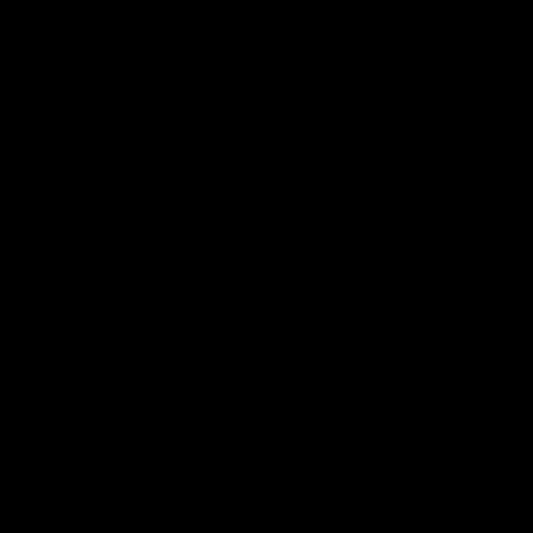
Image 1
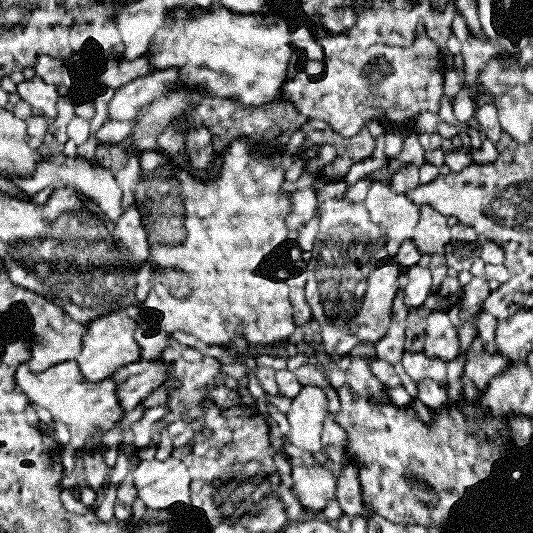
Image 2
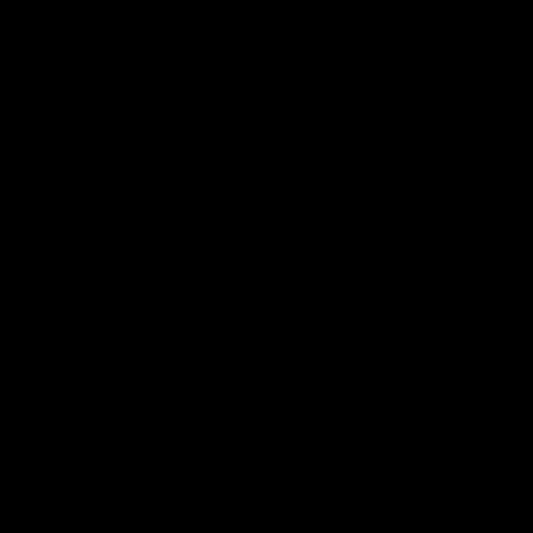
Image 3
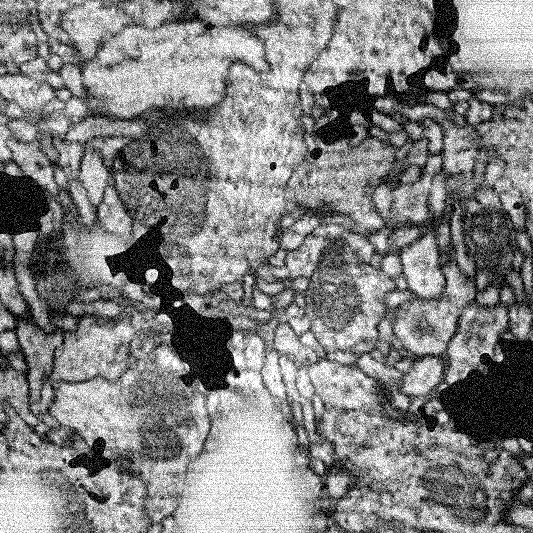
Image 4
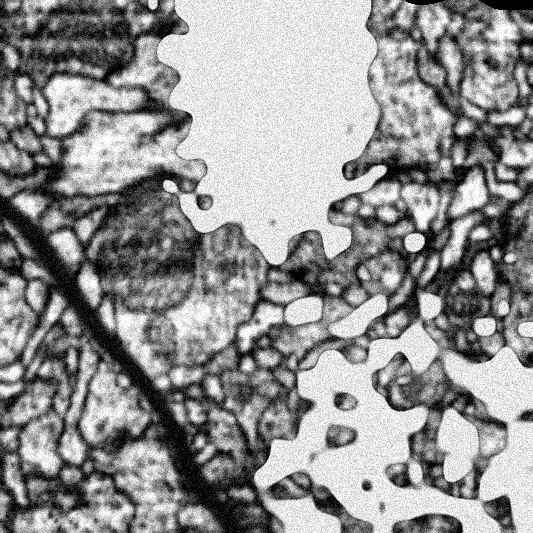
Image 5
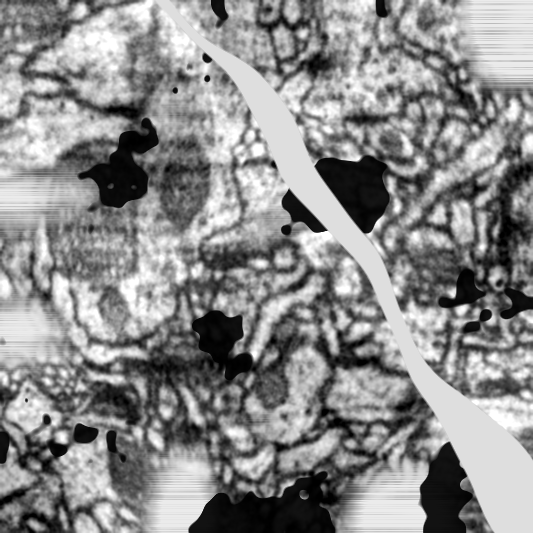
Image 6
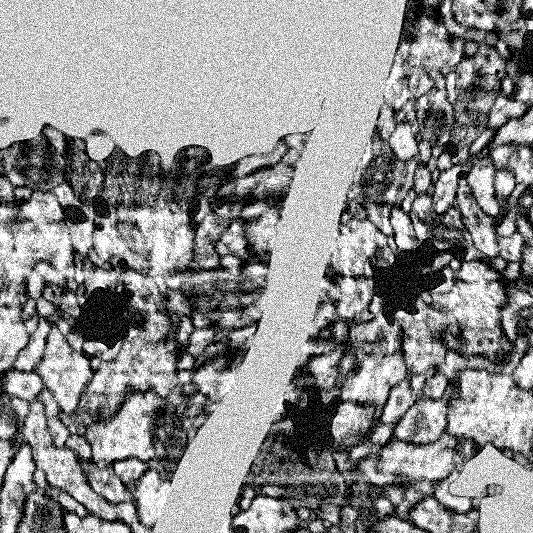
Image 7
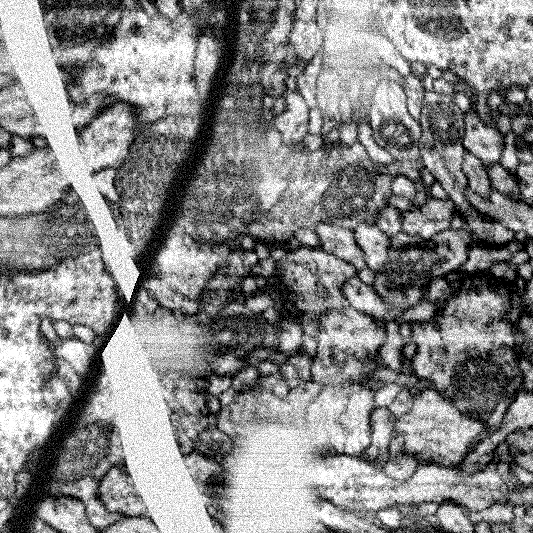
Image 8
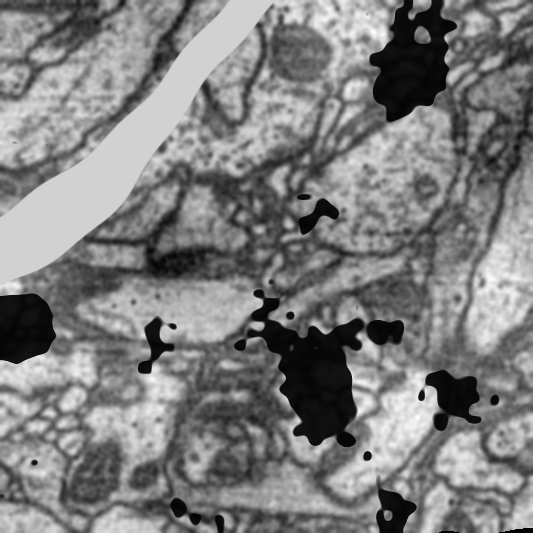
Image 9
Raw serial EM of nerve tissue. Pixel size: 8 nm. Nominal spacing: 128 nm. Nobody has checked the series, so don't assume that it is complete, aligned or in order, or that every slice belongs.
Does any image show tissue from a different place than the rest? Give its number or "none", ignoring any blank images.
9

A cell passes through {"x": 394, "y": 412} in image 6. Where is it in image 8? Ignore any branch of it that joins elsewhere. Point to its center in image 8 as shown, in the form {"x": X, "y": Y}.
{"x": 350, "y": 342}

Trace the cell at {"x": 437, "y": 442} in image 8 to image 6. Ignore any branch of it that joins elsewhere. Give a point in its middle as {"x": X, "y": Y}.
{"x": 522, "y": 429}

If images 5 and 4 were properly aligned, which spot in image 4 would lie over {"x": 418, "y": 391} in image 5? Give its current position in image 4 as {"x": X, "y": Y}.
{"x": 431, "y": 333}

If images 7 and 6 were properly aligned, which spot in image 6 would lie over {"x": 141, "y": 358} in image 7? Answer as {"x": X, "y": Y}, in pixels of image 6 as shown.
{"x": 110, "y": 416}

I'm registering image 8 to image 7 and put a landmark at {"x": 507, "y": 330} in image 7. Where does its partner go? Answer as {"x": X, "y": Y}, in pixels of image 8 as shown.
{"x": 500, "y": 359}

